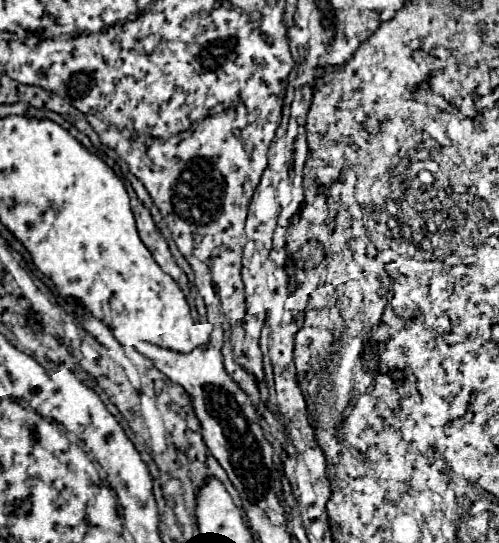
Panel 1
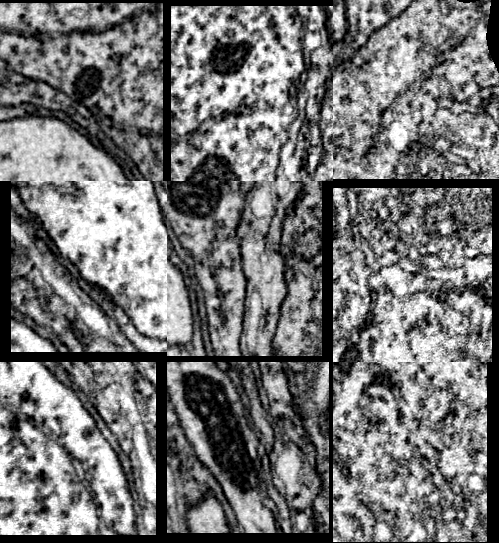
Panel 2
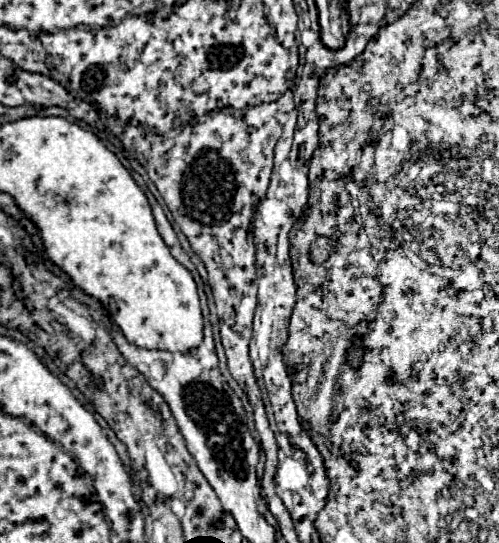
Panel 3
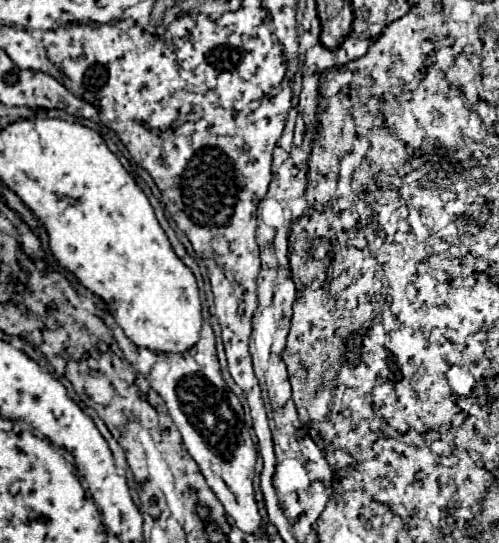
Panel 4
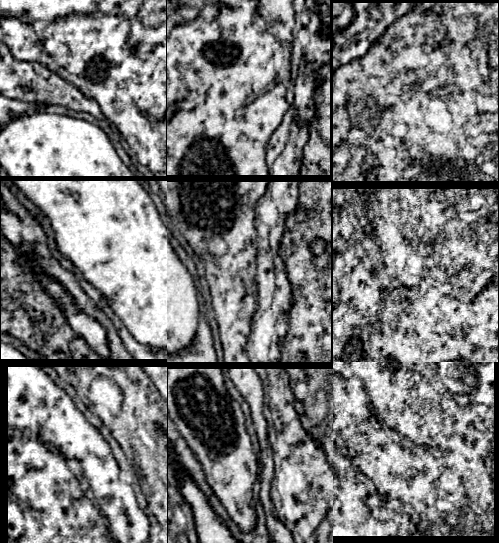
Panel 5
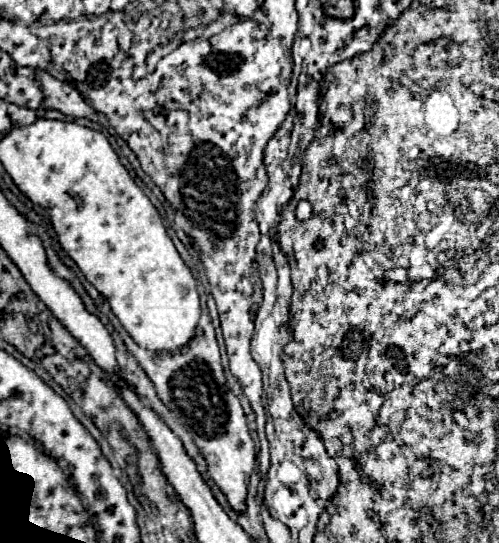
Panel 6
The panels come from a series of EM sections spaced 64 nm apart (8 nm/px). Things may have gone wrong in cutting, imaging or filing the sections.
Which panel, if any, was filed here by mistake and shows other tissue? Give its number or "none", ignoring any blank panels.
none

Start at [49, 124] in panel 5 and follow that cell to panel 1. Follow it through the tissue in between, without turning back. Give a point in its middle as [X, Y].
[66, 206]

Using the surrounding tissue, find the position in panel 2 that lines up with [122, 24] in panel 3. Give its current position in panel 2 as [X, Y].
[118, 26]

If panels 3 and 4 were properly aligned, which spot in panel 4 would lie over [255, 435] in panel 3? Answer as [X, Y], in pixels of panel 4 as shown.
[255, 435]

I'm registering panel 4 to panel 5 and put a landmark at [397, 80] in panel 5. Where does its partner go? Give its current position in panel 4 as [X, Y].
[398, 78]

